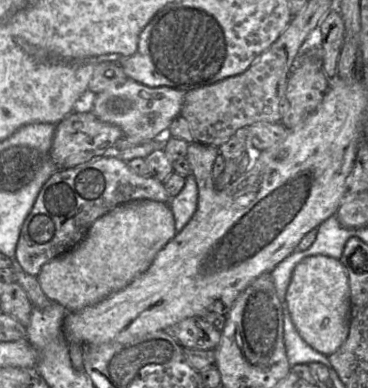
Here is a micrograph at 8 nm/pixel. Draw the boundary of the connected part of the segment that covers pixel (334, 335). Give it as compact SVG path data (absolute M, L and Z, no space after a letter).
M326 255L304 258L292 273L285 300L294 326L313 349L329 356L343 345L350 328L351 301L349 279L341 260Z

